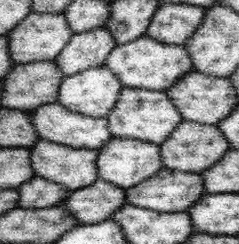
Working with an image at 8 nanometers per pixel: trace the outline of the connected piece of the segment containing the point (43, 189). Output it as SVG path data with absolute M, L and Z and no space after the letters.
M40 176L31 178L16 189L19 194L17 206L25 209L62 206L61 202L70 194L65 186Z

